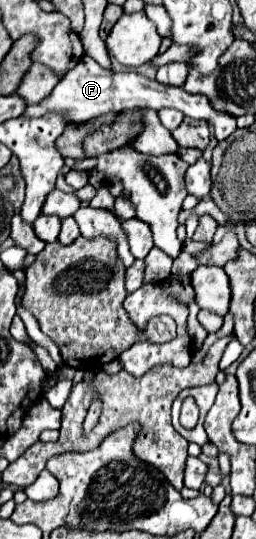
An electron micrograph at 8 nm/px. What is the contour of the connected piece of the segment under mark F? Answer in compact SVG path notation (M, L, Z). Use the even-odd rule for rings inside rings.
M84 55L80 63L60 79L60 83L52 89L50 97L46 97L46 101L40 101L38 105L28 105L22 117L42 117L42 113L62 113L66 119L80 123L108 111L122 113L122 111L132 111L136 107L150 107L150 109L172 107L172 109L182 111L186 117L204 119L214 125L218 141L230 137L230 133L236 129L236 117L230 117L230 113L218 113L218 109L214 109L210 101L206 101L206 97L186 93L184 87L162 85L138 73L114 73L110 69L102 69L88 55Z

